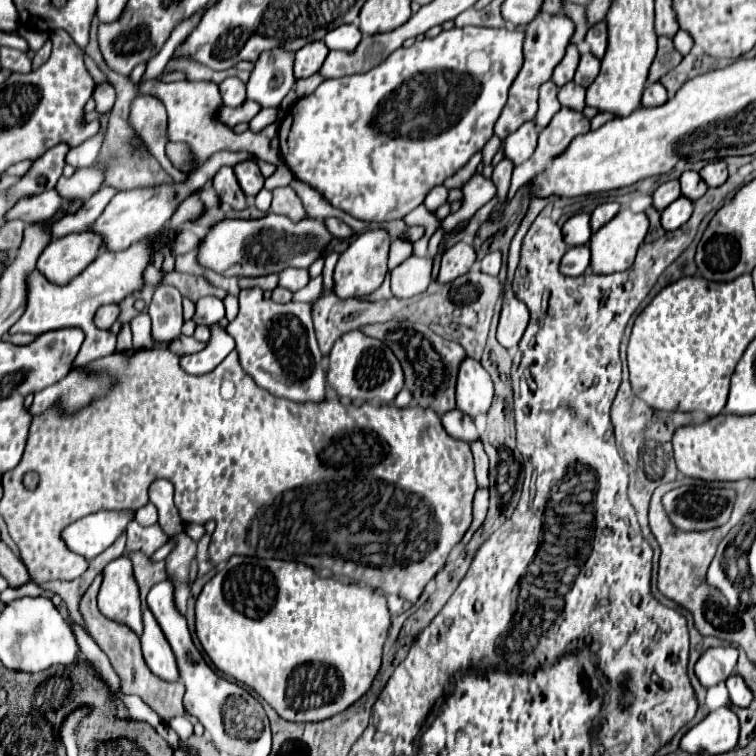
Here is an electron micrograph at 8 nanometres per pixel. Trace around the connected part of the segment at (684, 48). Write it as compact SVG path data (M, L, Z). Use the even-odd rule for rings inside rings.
M680 30L676 36L674 36L674 46L680 50L680 54L688 54L692 50L692 38L688 36L688 32Z

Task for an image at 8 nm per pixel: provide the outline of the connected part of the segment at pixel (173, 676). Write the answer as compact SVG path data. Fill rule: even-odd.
M144 610L144 634L142 634L142 652L148 668L162 680L176 682L178 680L178 666L162 628L158 626L154 614Z

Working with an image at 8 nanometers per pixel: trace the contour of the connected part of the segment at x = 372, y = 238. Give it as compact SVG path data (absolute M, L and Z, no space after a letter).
M372 230L366 234L358 234L352 238L348 248L340 252L340 258L334 268L334 294L342 300L348 298L360 298L366 294L372 294L380 288L380 284L386 278L386 262L388 262L388 248L390 248L390 236L384 230Z

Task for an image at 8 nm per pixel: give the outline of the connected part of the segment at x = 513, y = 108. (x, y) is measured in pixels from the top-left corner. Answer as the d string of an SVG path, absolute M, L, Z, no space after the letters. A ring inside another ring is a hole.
M540 14L526 26L526 40L524 40L524 64L522 70L518 72L512 88L510 88L510 96L508 102L496 122L496 136L500 136L502 140L516 132L524 122L534 120L534 114L538 110L538 88L550 80L554 66L564 58L564 50L570 44L574 32L574 24L568 16L550 16L548 20L544 20Z

